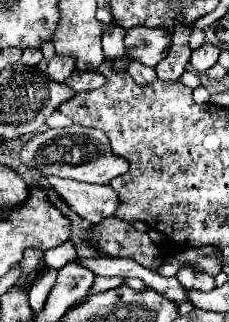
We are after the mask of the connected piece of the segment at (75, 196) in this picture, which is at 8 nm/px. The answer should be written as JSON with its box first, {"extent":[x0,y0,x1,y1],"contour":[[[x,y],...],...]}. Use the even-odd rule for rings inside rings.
{"extent":[49,176,121,224],"contour":[[[49,176],[49,184],[57,190],[61,198],[67,200],[73,212],[77,212],[81,218],[87,218],[93,224],[101,222],[107,216],[113,216],[121,206],[117,192],[109,184],[97,186],[75,180],[63,180],[57,176]]]}

